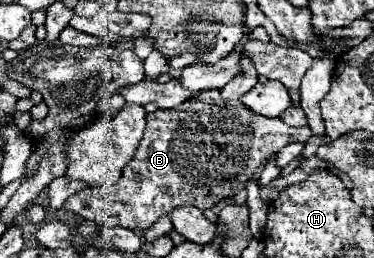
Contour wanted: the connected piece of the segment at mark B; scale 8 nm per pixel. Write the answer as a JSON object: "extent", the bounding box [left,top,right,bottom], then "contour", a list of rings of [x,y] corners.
{"extent":[64,88,312,232],"contour":[[[220,88],[202,90],[198,92],[198,96],[192,96],[186,102],[182,102],[178,108],[156,110],[152,114],[146,114],[144,136],[138,144],[134,158],[124,166],[120,180],[110,188],[104,186],[84,188],[72,194],[66,200],[64,208],[82,218],[96,220],[100,226],[122,226],[136,232],[144,232],[160,216],[170,214],[172,208],[196,206],[200,210],[208,210],[216,206],[220,200],[232,196],[234,190],[246,188],[246,184],[254,178],[256,170],[266,162],[268,156],[280,152],[284,146],[292,142],[304,144],[310,136],[312,136],[310,130],[292,128],[280,118],[268,118],[250,112],[250,108],[242,104],[242,100],[236,100],[234,104],[224,102],[220,96]]]}

